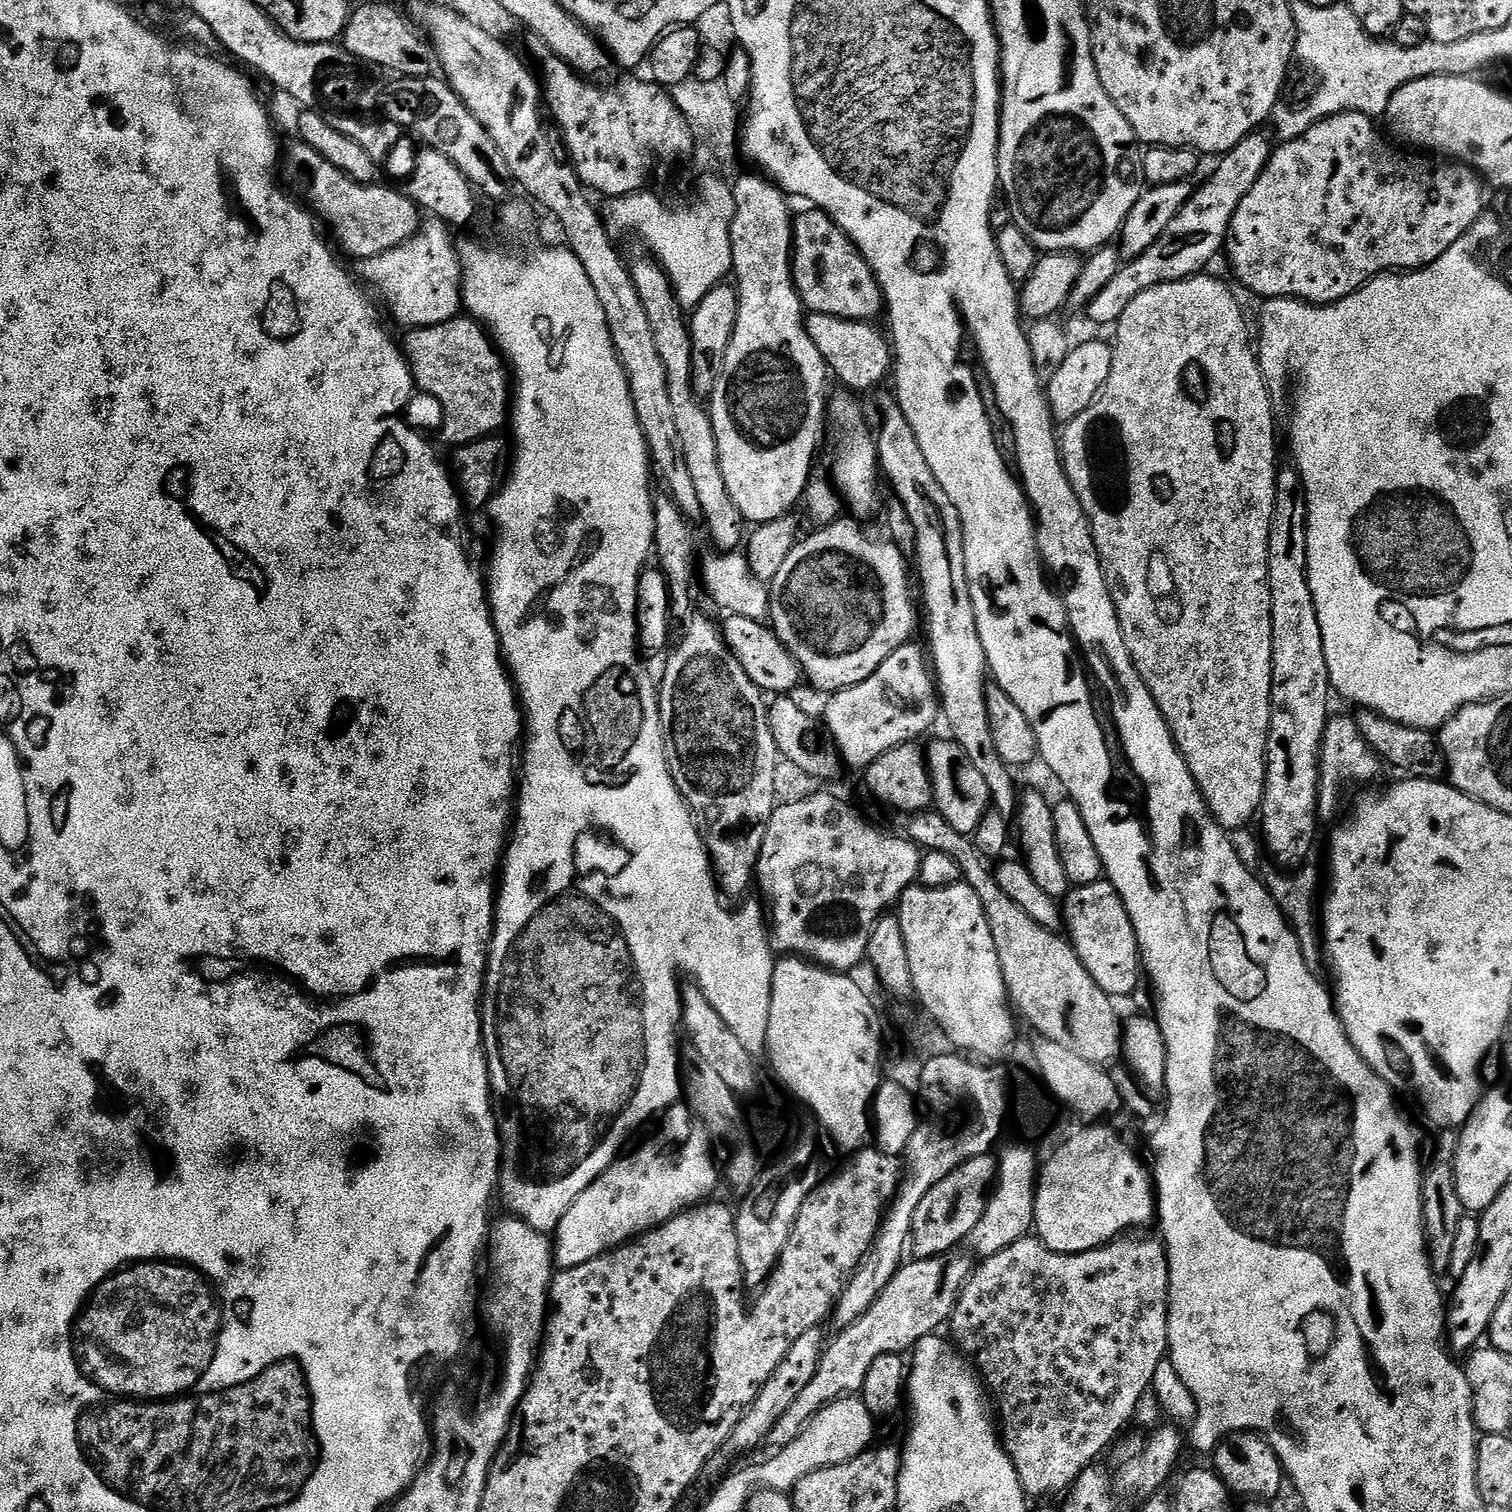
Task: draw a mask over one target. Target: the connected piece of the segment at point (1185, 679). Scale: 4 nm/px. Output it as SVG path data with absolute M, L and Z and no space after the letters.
M1197 274L1186 280L1175 280L1169 284L1159 284L1134 298L1130 306L1126 306L1126 314L1114 326L1116 340L1112 357L1114 366L1110 370L1110 378L1105 382L1104 388L1096 400L1082 414L1078 414L1069 422L1062 432L1062 459L1064 461L1064 472L1068 476L1070 486L1074 494L1080 500L1084 511L1084 517L1092 527L1094 546L1100 555L1100 565L1104 571L1104 581L1110 590L1110 598L1114 602L1114 610L1118 614L1118 622L1122 626L1122 638L1126 642L1126 650L1130 650L1130 658L1133 666L1138 670L1142 682L1150 690L1162 718L1168 723L1169 730L1176 743L1177 750L1182 754L1198 790L1204 796L1208 807L1208 813L1214 817L1225 830L1232 828L1244 828L1248 823L1257 819L1260 811L1260 803L1264 797L1264 783L1266 782L1266 770L1268 769L1268 731L1270 730L1270 694L1272 693L1272 627L1270 626L1270 586L1268 585L1268 539L1270 538L1270 526L1274 514L1274 502L1276 501L1276 412L1272 409L1272 396L1268 393L1268 384L1264 381L1265 369L1262 367L1257 349L1248 341L1248 324L1244 321L1244 312L1236 301L1236 296L1220 280L1215 280L1209 274Z

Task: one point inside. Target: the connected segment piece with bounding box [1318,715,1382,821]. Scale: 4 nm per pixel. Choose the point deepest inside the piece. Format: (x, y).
(1346, 758)

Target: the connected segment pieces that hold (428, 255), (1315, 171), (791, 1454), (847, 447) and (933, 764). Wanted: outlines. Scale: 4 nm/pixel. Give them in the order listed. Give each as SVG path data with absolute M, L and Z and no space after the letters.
M427 215L416 236L402 246L359 263L359 277L377 288L393 318L407 329L441 325L459 315L462 308L463 261L451 225Z
M1343 112L1318 121L1301 140L1285 140L1273 151L1258 182L1250 186L1250 194L1246 194L1246 198L1238 206L1232 219L1232 231L1226 241L1226 256L1228 252L1232 272L1240 279L1242 287L1249 288L1254 295L1264 296L1263 298L1268 300L1291 298L1317 306L1335 304L1338 300L1353 296L1359 288L1371 282L1375 276L1384 273L1392 274L1397 270L1425 268L1426 265L1433 264L1438 258L1442 258L1442 254L1446 254L1446 250L1450 250L1450 246L1454 246L1454 242L1458 242L1458 238L1466 235L1481 216L1485 215L1484 188L1486 189L1486 184L1476 169L1459 162L1445 162L1440 158L1429 158L1424 154L1407 156L1406 153L1391 148L1372 124L1375 123L1371 116L1364 116L1361 112Z
M849 1394L840 1397L832 1404L827 1404L811 1422L790 1442L790 1446L779 1449L773 1460L768 1460L756 1472L756 1480L761 1489L776 1489L787 1493L796 1487L796 1483L808 1474L835 1464L854 1459L858 1453L865 1451L873 1443L872 1424L874 1418L866 1410L859 1395Z
M840 390L831 397L828 405L827 423L830 425L830 436L836 439L836 461L830 464L832 483L843 503L853 512L851 515L872 516L880 508L880 459L876 456L876 441L873 433L868 433L868 424L864 421L864 412L855 395Z
M951 738L936 740L927 745L926 759L928 761L928 777L932 780L932 799L935 811L946 818L958 830L958 834L975 837L982 818L987 814L992 802L990 786L986 786L986 778L974 767L974 762Z

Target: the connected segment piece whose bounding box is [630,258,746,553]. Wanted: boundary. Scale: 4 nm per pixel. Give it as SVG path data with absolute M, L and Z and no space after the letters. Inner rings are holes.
M647 259L631 261L634 286L638 286L638 298L642 298L642 306L646 306L646 318L650 318L650 330L654 330L658 354L662 354L662 366L666 366L666 382L670 386L670 402L674 406L678 438L682 438L682 454L686 454L686 466L690 469L694 490L702 506L703 525L708 526L713 542L720 547L717 549L721 553L730 552L741 547L746 536L746 521L738 506L734 506L734 498L730 498L730 490L726 490L726 481L722 478L711 411L705 401L696 395L692 385L692 334L685 309L677 302L676 293L664 269L655 259Z

